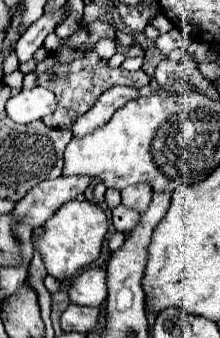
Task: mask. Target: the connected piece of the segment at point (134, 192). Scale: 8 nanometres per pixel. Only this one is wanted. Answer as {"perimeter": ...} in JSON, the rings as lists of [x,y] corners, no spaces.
{"perimeter":[[[132,185],[122,191],[122,205],[144,213],[152,201],[152,189],[148,185]]]}

